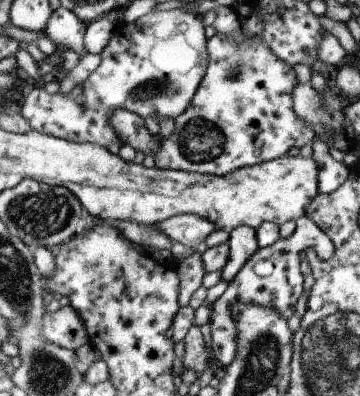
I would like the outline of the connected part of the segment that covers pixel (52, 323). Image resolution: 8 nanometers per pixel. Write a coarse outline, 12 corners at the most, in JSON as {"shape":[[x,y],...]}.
{"shape":[[72,305],[45,316],[43,337],[59,347],[89,343],[88,330]]}

